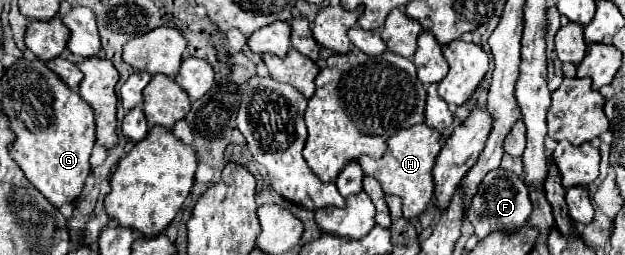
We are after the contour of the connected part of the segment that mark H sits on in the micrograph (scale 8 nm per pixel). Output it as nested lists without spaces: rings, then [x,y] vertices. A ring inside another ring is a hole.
[[[425,123],[413,125],[409,129],[401,129],[397,135],[393,135],[387,141],[387,151],[381,159],[371,159],[367,155],[359,157],[359,165],[365,171],[365,175],[375,177],[381,181],[381,189],[387,195],[397,195],[403,201],[403,217],[413,219],[419,213],[425,211],[433,197],[433,175],[431,169],[435,165],[435,159],[441,151],[441,135],[427,127]]]

